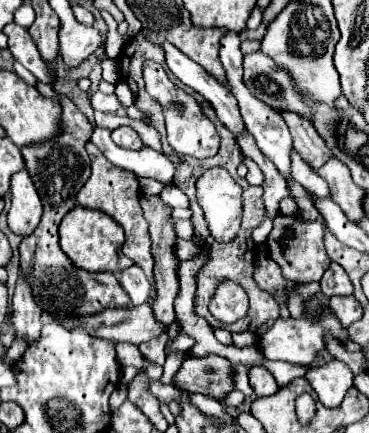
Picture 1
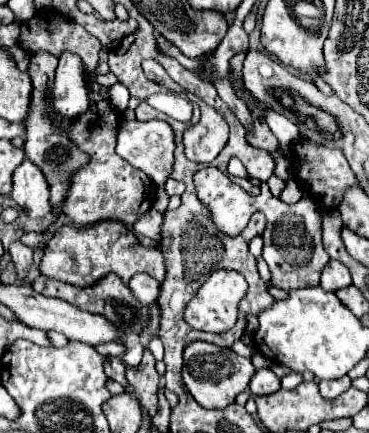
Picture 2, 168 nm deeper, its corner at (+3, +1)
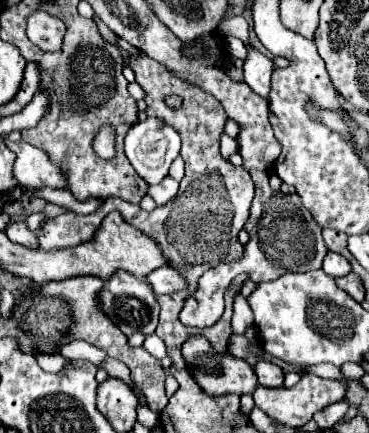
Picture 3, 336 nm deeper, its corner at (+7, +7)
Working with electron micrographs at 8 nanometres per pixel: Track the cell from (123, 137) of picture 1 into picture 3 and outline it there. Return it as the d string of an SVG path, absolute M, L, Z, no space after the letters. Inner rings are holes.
M147 118L125 136L125 154L137 174L149 184L159 184L179 154L179 134L157 118Z

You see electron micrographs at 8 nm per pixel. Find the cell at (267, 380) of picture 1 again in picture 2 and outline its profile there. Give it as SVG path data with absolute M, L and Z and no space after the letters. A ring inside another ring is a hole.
M263 368L263 370L257 370L251 378L251 384L249 384L249 390L253 392L253 396L269 396L273 392L277 392L281 388L279 384L279 378L275 376L273 370L269 368Z

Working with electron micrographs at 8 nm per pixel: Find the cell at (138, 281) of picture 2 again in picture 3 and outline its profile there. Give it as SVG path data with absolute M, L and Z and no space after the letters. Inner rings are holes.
M165 266L165 268L159 268L157 272L151 272L145 280L149 280L149 284L153 286L153 290L157 294L175 294L175 292L187 290L185 278L177 270L173 270L171 266Z

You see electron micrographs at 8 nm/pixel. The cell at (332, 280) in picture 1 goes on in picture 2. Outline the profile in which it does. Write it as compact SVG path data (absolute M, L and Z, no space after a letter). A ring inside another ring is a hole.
M329 260L329 264L321 272L321 288L325 292L337 292L347 286L351 286L351 274L347 266L337 260Z

